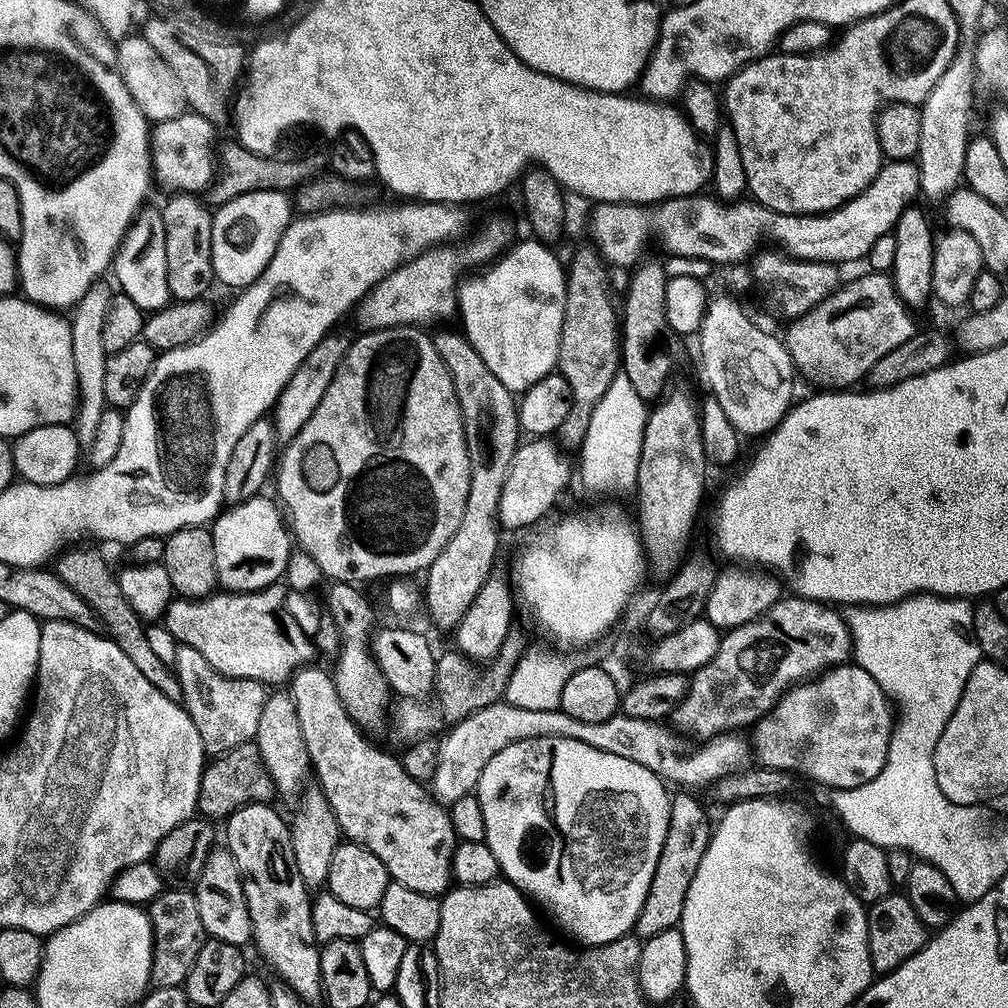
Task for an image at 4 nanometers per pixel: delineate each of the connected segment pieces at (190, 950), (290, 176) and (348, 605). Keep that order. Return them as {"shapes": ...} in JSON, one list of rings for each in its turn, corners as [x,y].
{"shapes":[[[[176,886],[173,892],[164,890],[146,905],[148,921],[152,924],[152,961],[150,962],[150,981],[157,988],[179,988],[184,983],[198,950],[202,950],[206,933],[202,917],[198,914],[195,891],[184,886]]],[[[230,140],[221,150],[219,147],[216,157],[218,171],[210,186],[210,193],[212,192],[212,200],[210,199],[210,202],[216,208],[224,205],[232,198],[250,191],[291,191],[299,187],[300,184],[307,183],[314,177],[321,175],[323,173],[321,171],[328,164],[327,157],[322,152],[321,154],[310,152],[298,160],[294,158],[278,158],[279,156],[260,156],[246,150],[236,140]]],[[[332,582],[327,586],[326,611],[340,632],[340,651],[334,657],[334,679],[338,698],[342,698],[342,706],[348,711],[348,717],[356,721],[357,725],[372,724],[375,720],[382,719],[385,712],[387,715],[390,708],[389,686],[370,659],[370,637],[374,632],[372,604],[360,593],[363,591],[357,585]]]]}

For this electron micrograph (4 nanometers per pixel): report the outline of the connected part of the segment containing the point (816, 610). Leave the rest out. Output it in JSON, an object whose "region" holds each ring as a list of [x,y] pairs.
{"region":[[[781,598],[769,612],[754,622],[725,631],[720,637],[718,654],[706,662],[697,672],[691,673],[688,692],[684,700],[673,710],[670,720],[681,737],[693,736],[696,742],[707,742],[715,736],[735,733],[755,725],[788,689],[813,676],[837,668],[853,655],[852,636],[843,615],[835,607],[818,604],[813,600]]]}

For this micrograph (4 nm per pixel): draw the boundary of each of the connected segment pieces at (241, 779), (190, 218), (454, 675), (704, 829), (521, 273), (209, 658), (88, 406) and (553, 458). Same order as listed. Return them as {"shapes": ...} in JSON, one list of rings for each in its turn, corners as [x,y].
{"shapes":[[[[253,741],[236,746],[220,757],[215,757],[205,765],[200,779],[199,802],[197,811],[208,820],[221,821],[236,812],[242,805],[269,803],[276,791],[264,763],[260,751]]],[[[172,194],[168,201],[160,208],[160,217],[164,223],[166,232],[166,264],[168,293],[175,301],[201,299],[204,293],[213,283],[211,266],[211,224],[213,213],[209,205],[200,201],[196,194]]],[[[510,634],[499,648],[498,654],[487,665],[488,671],[480,672],[474,676],[468,667],[470,662],[457,651],[440,654],[436,661],[436,683],[434,685],[436,694],[440,696],[440,712],[448,724],[464,720],[478,709],[484,709],[488,705],[499,703],[504,696],[505,686],[509,682],[509,674],[517,666],[524,653],[522,640],[516,634]]],[[[684,790],[677,792],[680,793],[677,796],[675,793],[668,805],[668,829],[662,854],[658,858],[658,866],[654,870],[654,878],[646,894],[646,902],[636,919],[634,932],[640,938],[657,936],[679,925],[690,882],[694,874],[698,874],[698,862],[702,862],[702,854],[706,854],[708,838],[712,834],[713,825],[710,820],[708,824],[708,816],[704,813],[703,806],[692,797],[695,795]]],[[[527,238],[519,244],[513,243],[511,247],[505,251],[504,255],[493,260],[483,270],[477,271],[475,274],[468,274],[459,281],[456,289],[456,302],[458,305],[459,319],[464,319],[462,331],[468,337],[468,341],[474,346],[474,350],[478,350],[478,354],[482,358],[482,362],[486,362],[486,366],[490,366],[490,370],[498,378],[498,382],[502,382],[502,386],[509,388],[513,394],[523,394],[528,391],[530,386],[537,384],[543,376],[549,375],[557,367],[560,358],[560,339],[562,338],[562,322],[564,321],[564,311],[566,310],[566,298],[568,297],[568,281],[566,279],[566,268],[558,257],[552,253],[553,249],[545,244],[541,244],[535,238]]],[[[279,583],[271,584],[269,588],[263,588],[257,592],[229,592],[227,590],[217,590],[212,593],[211,596],[204,596],[200,600],[186,600],[183,598],[173,599],[165,610],[162,623],[165,628],[170,630],[170,634],[174,634],[177,645],[185,644],[190,646],[194,650],[198,650],[198,654],[202,654],[202,658],[206,658],[206,662],[210,662],[210,666],[214,666],[214,670],[218,670],[223,676],[229,676],[230,678],[246,678],[247,680],[257,680],[259,684],[265,686],[271,686],[271,684],[280,684],[289,679],[292,673],[297,668],[306,668],[313,663],[312,659],[317,659],[318,653],[313,640],[313,637],[302,627],[298,626],[298,622],[288,612],[285,601],[280,600],[280,587]]],[[[104,282],[93,284],[91,290],[85,294],[76,305],[70,316],[72,326],[72,353],[74,354],[74,370],[80,395],[76,405],[74,427],[76,437],[81,445],[91,445],[94,430],[98,430],[98,422],[105,410],[104,395],[106,394],[104,375],[106,362],[110,353],[102,346],[102,321],[106,318],[106,310],[110,299],[110,291]]],[[[528,438],[517,447],[514,458],[510,462],[510,470],[506,474],[506,482],[502,486],[502,498],[496,511],[499,523],[517,524],[520,528],[528,528],[536,524],[556,504],[556,499],[574,480],[574,464],[562,454],[559,443],[550,438]]]]}

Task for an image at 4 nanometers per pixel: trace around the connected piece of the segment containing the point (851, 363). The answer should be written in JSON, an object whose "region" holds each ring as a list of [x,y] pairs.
{"region":[[[871,270],[865,271],[865,276],[860,276],[857,280],[852,280],[847,284],[847,282],[841,283],[837,287],[835,292],[829,294],[829,296],[822,302],[815,304],[810,311],[801,316],[795,317],[791,321],[792,324],[788,328],[788,333],[782,336],[782,341],[785,347],[788,349],[789,356],[792,359],[792,364],[795,368],[795,371],[801,376],[804,375],[806,379],[813,380],[814,383],[820,384],[821,389],[824,390],[848,390],[853,386],[856,386],[856,383],[863,381],[867,377],[871,368],[880,358],[885,357],[886,354],[890,353],[890,350],[895,350],[902,343],[906,342],[907,339],[910,339],[913,335],[918,332],[918,326],[915,322],[912,321],[913,313],[905,306],[904,303],[898,298],[896,294],[896,288],[892,285],[891,275],[887,272],[873,272]]]}

